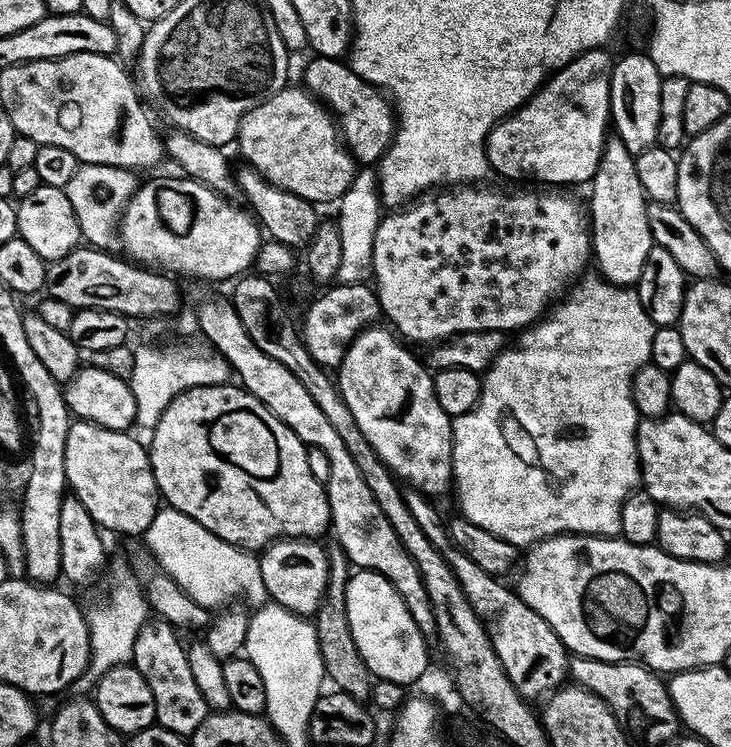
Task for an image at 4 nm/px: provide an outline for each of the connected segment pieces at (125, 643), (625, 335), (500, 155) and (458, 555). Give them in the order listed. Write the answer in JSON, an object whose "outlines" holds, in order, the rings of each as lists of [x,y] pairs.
{"outlines":[[[[135,575],[120,576],[112,584],[108,596],[112,601],[109,604],[100,604],[97,608],[88,608],[86,619],[88,621],[88,633],[90,634],[90,654],[92,662],[90,672],[93,677],[100,677],[103,672],[110,670],[119,664],[127,664],[132,659],[132,651],[134,650],[134,642],[138,638],[138,634],[142,630],[142,626],[148,623],[150,619],[150,609],[148,600],[144,596],[144,590],[140,587]]],[[[593,274],[581,279],[543,318],[519,333],[520,345],[499,353],[483,373],[480,385],[480,402],[466,414],[455,417],[452,422],[452,479],[454,493],[460,503],[459,515],[474,526],[488,530],[498,538],[517,546],[539,544],[550,536],[579,534],[582,536],[620,536],[620,519],[627,496],[637,491],[641,483],[640,459],[636,445],[638,413],[632,401],[632,379],[638,370],[650,361],[650,342],[657,325],[646,314],[640,301],[639,291],[618,288]]],[[[591,48],[576,56],[562,69],[562,74],[553,74],[540,85],[535,94],[515,112],[499,120],[490,130],[486,151],[488,167],[493,173],[508,180],[520,180],[529,176],[540,186],[564,186],[560,184],[587,185],[594,178],[598,164],[602,162],[604,143],[610,135],[610,78],[614,56],[604,48]]],[[[408,490],[403,493],[403,498],[423,534],[453,571],[462,593],[466,594],[466,602],[470,602],[488,632],[490,642],[494,646],[494,654],[498,654],[498,662],[502,662],[510,682],[520,691],[520,695],[529,702],[536,702],[539,696],[544,698],[557,691],[569,675],[570,653],[558,638],[558,634],[554,634],[546,618],[530,610],[530,606],[526,606],[509,585],[507,588],[503,584],[503,579],[491,576],[489,572],[482,570],[482,566],[477,566],[470,557],[462,554],[462,550],[456,548],[456,543],[448,537],[448,529],[442,520],[440,524],[440,516],[432,505],[435,503],[432,503],[429,497],[422,492]]]]}

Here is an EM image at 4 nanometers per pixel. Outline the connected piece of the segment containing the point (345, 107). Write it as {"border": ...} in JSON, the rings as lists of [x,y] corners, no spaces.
{"border":[[[317,55],[311,59],[304,68],[303,87],[332,113],[332,119],[340,129],[340,139],[357,165],[379,165],[396,136],[396,113],[389,97],[354,74],[354,70],[343,59]]]}

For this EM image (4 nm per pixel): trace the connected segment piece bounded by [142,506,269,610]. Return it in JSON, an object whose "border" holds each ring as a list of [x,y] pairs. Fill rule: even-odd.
{"border":[[[161,507],[142,534],[151,559],[165,572],[194,602],[203,608],[220,610],[231,605],[239,596],[244,596],[245,605],[253,604],[253,609],[260,609],[269,603],[266,582],[262,582],[260,561],[251,551],[234,546],[218,534],[206,530],[194,518],[182,514],[182,510]]]}

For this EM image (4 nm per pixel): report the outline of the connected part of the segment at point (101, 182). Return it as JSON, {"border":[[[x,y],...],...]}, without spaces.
{"border":[[[81,163],[74,178],[70,178],[70,182],[63,188],[64,193],[70,198],[70,206],[74,206],[80,235],[91,247],[101,250],[112,250],[117,247],[120,215],[124,213],[128,199],[137,190],[136,178],[137,173],[128,168]]]}

